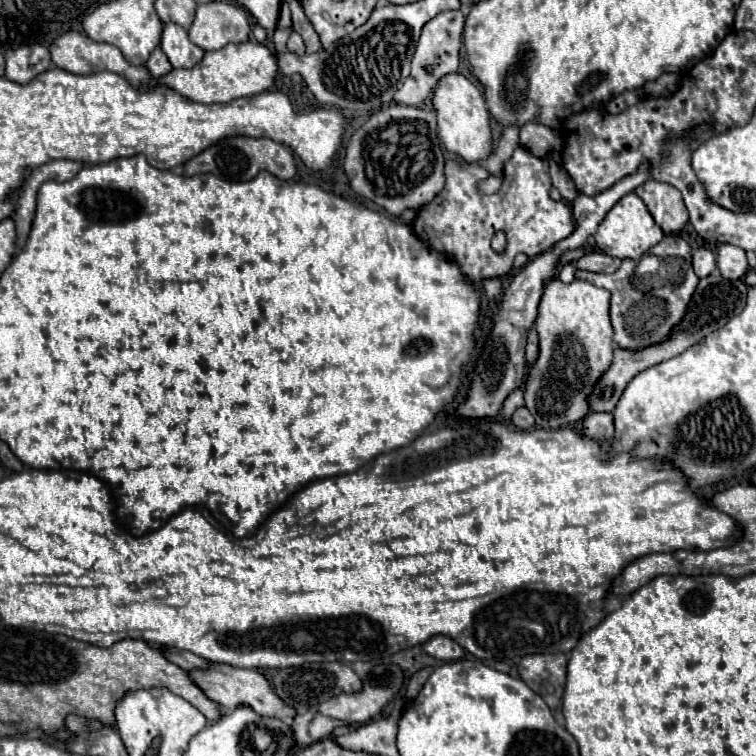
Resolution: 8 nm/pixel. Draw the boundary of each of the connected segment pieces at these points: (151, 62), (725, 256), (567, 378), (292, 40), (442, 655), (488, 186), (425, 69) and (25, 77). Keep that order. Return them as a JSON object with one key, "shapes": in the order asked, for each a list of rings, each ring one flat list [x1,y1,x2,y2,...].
{"shapes":[[[155,48,155,50,153,50,153,54,149,56,149,60,147,60,145,66,151,70,153,76,163,76,163,74,171,72,171,64,169,64,169,60,165,58,165,54,163,54,161,48]],[[721,244,717,250,717,268,723,278,729,278,729,280,743,278,749,270,745,250,733,244]],[[551,278,539,302,535,328,539,332,539,358,527,370,525,406,541,428,561,428,581,420,589,408,585,398,613,358,613,326,609,318,611,292,597,288,583,278,571,284]],[[291,32,289,40,287,40,287,50,289,50,289,52,295,52,295,54,305,54,303,38,301,38,297,32]],[[433,636,429,638,425,644,423,644,423,650,433,656,433,658,439,658,439,660,457,660,457,658,463,658,465,650,449,636]],[[489,176,487,180,479,182,479,192,481,194,495,194,501,186,501,176]],[[449,10,449,12,437,14,433,20,429,20,423,26,421,38,419,38,419,44,417,44,417,50,415,50,415,56,411,62,411,74,393,98,397,104,407,104,407,106,421,104,425,98,429,98,433,94,433,88,437,86,441,76,445,76,449,72,457,72,459,54,461,54,459,50,461,50,463,24,465,24,463,12,461,10]],[[31,44,31,46,21,46,17,50,5,52,5,78,27,84,33,80,37,74,45,72,51,68,51,58,49,50,41,44]]]}

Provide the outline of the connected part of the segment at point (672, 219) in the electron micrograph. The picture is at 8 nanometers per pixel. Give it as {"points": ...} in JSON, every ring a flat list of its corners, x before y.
{"points":[[647,180,639,188,635,188,635,194,645,202,647,210,665,234,679,232,689,220,681,192,671,184]]}

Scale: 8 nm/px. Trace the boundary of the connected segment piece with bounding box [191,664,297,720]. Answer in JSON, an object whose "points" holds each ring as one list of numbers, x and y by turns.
{"points":[[211,664,211,668,205,672,203,670,191,672,191,678,211,700,215,700,223,706,221,707,223,715,231,713,233,706,249,706,261,716,281,718,281,720,291,720,297,714,297,710,293,710,293,706,285,706,285,702,281,702,281,698,277,698,277,694,273,694,273,686,269,686,269,680,257,670,233,668,229,664]]}

